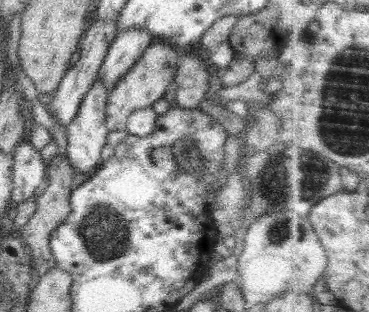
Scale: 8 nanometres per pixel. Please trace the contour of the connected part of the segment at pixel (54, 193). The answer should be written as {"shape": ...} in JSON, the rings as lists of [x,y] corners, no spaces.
{"shape":[[[56,155],[56,157],[46,166],[46,189],[42,194],[35,200],[37,204],[37,210],[34,216],[30,218],[28,224],[22,226],[18,231],[17,236],[26,243],[29,248],[32,257],[33,274],[35,277],[44,274],[47,270],[50,270],[54,265],[57,264],[52,249],[49,245],[51,232],[56,230],[70,214],[70,195],[74,188],[74,177],[76,173],[75,168],[68,162],[67,158]]]}

